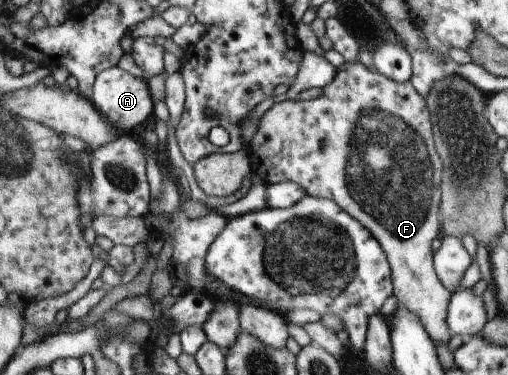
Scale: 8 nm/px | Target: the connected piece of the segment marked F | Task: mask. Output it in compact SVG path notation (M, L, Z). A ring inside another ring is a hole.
M348 63L340 66L336 79L324 88L324 95L318 99L311 100L284 100L273 105L270 111L260 120L260 127L258 133L254 135L252 143L249 146L250 165L252 165L252 174L258 174L258 177L268 185L278 185L284 182L294 182L301 185L308 193L308 196L318 198L330 199L337 202L342 209L346 210L352 217L358 219L365 225L381 242L382 247L388 254L391 268L393 269L394 295L396 295L400 302L408 309L413 310L422 318L422 323L429 330L430 337L433 337L435 345L442 345L448 343L452 337L452 331L449 327L449 305L450 300L453 299L453 293L446 287L445 282L437 274L437 268L434 265L434 239L442 238L442 224L441 224L441 199L443 196L443 179L442 175L445 172L445 165L443 164L441 154L438 153L435 142L435 133L433 130L433 117L431 116L429 105L425 97L418 93L414 87L413 81L406 81L406 83L398 83L383 73L372 71L368 69L364 63Z

